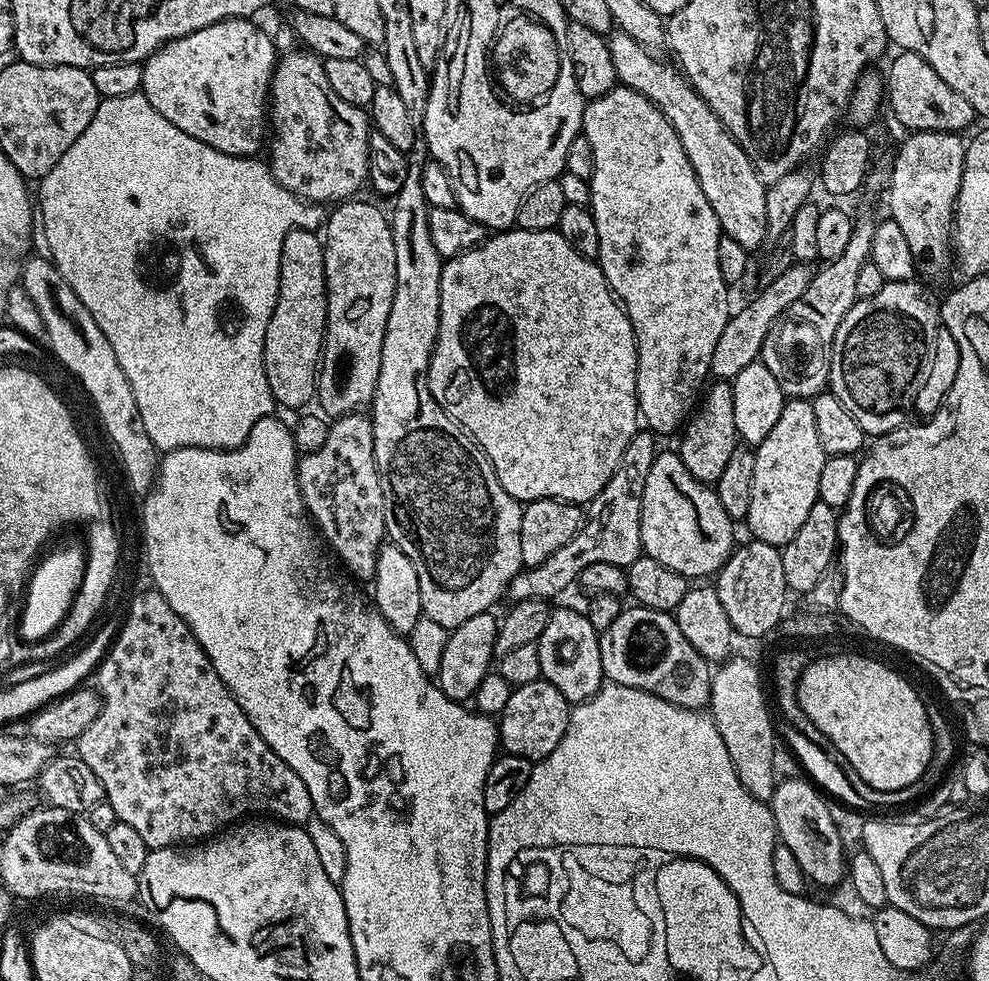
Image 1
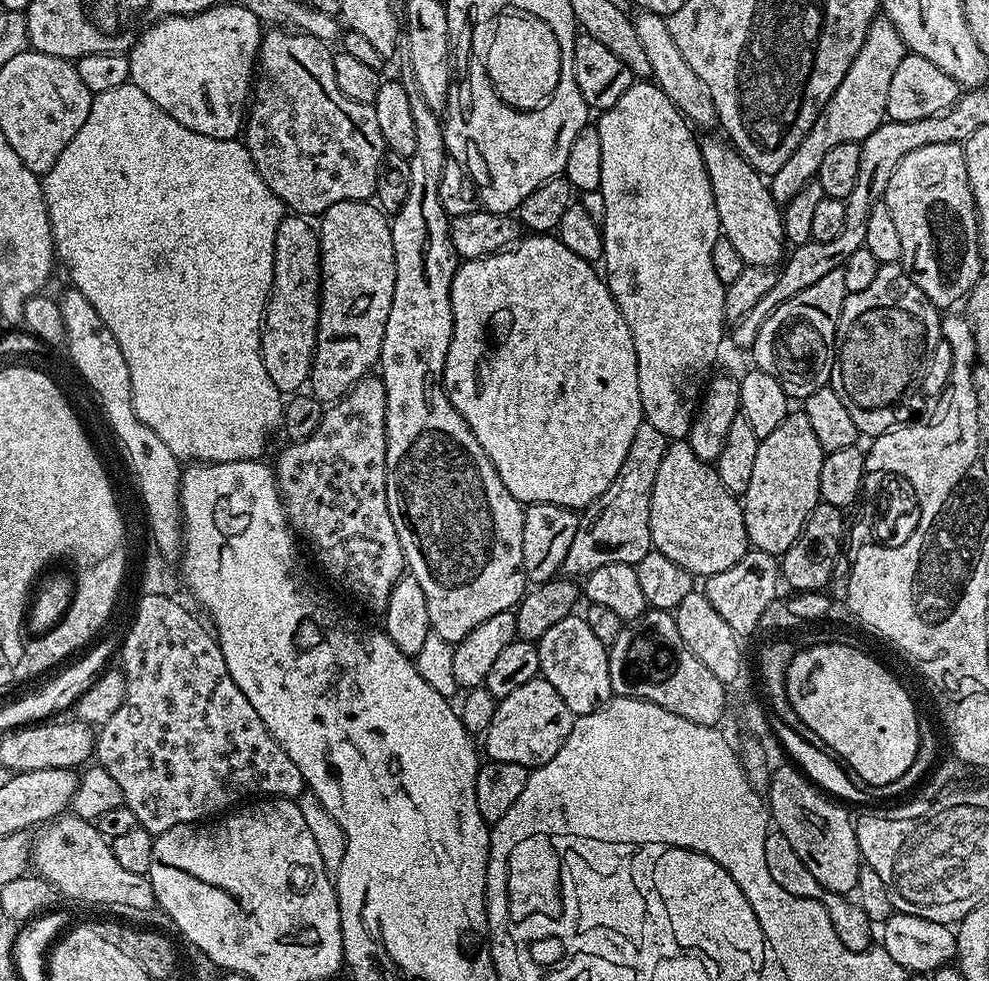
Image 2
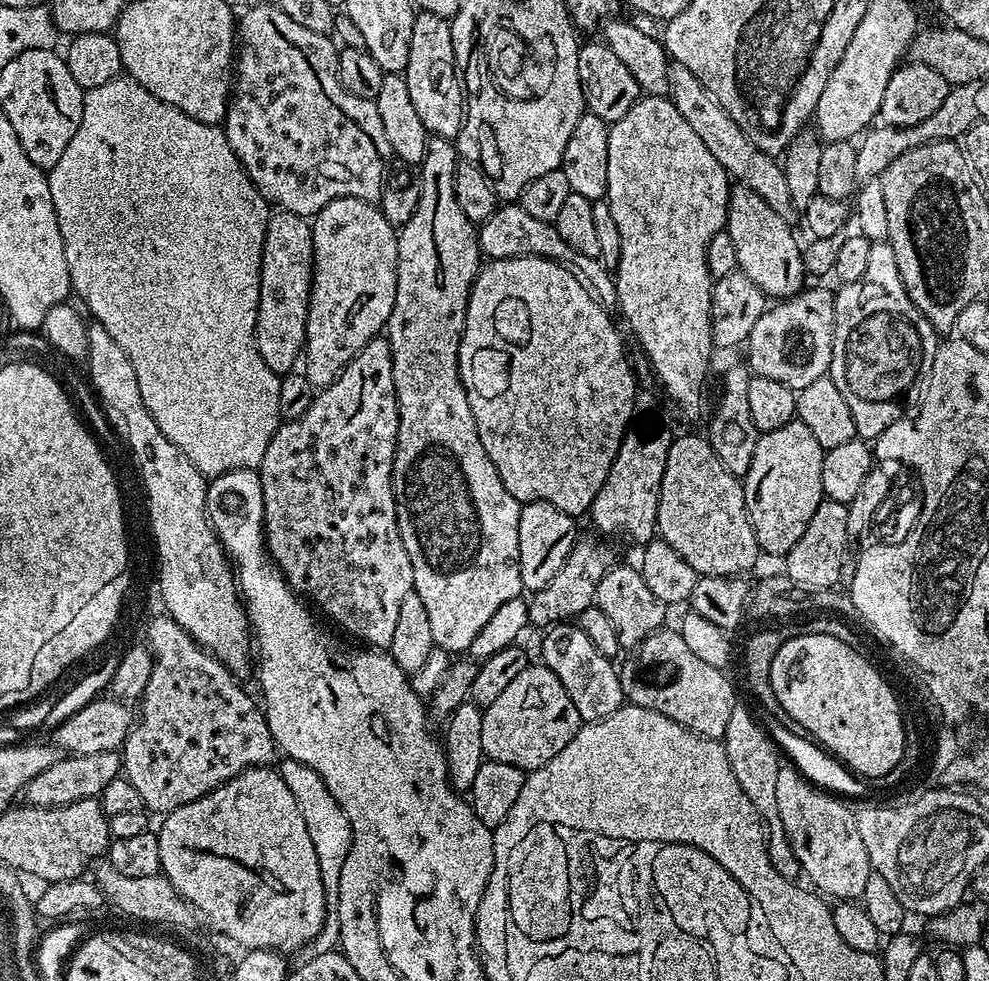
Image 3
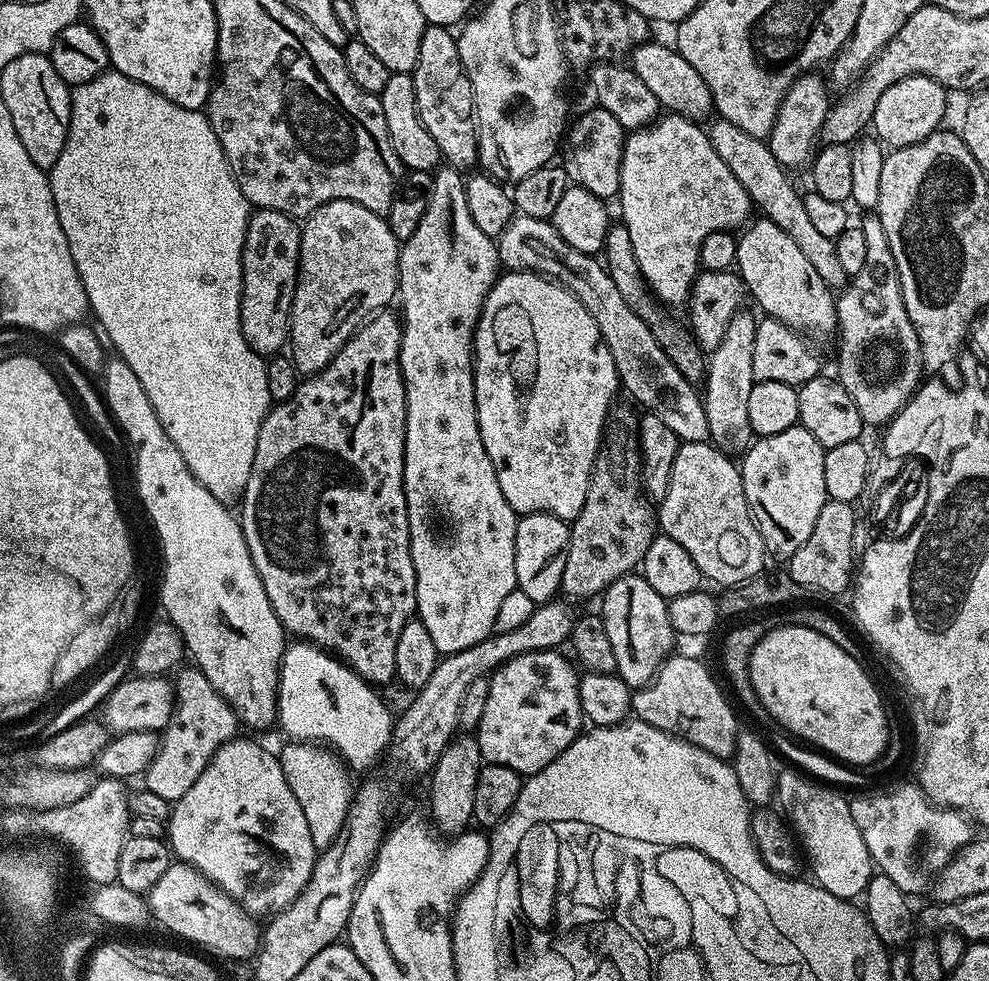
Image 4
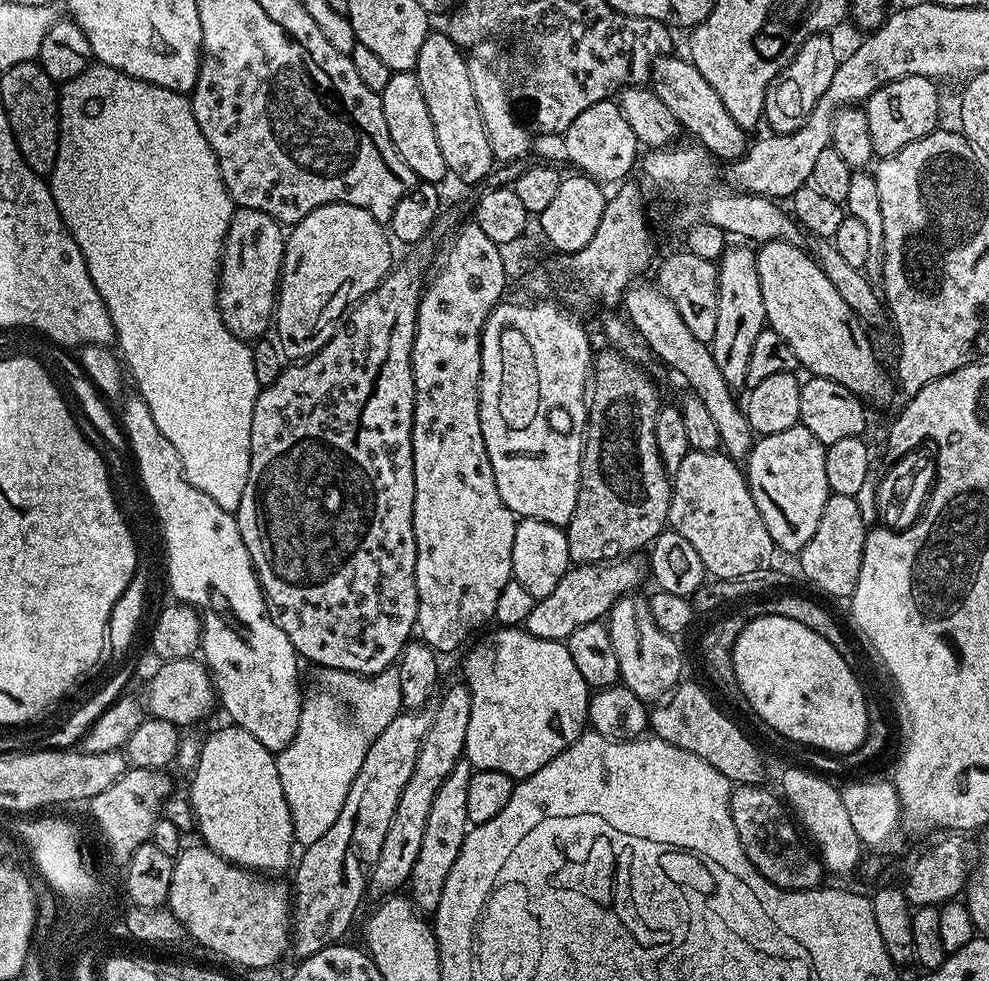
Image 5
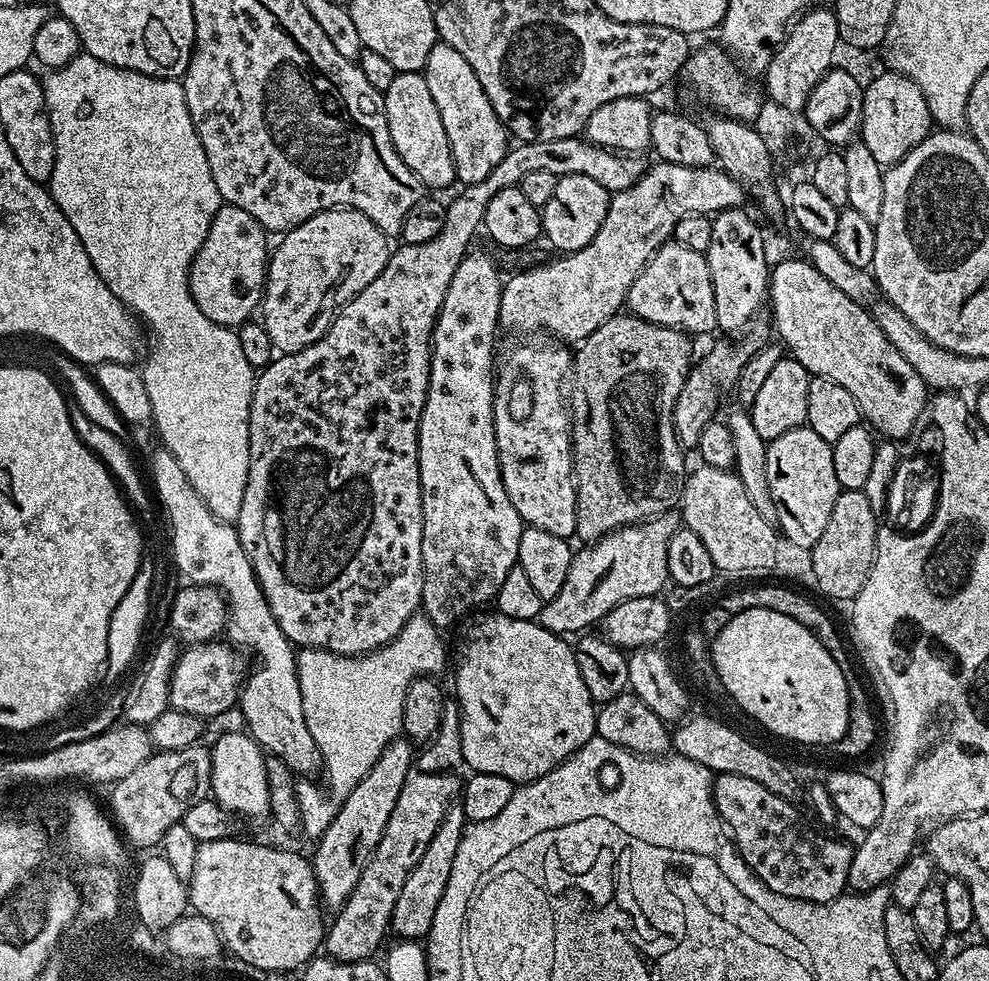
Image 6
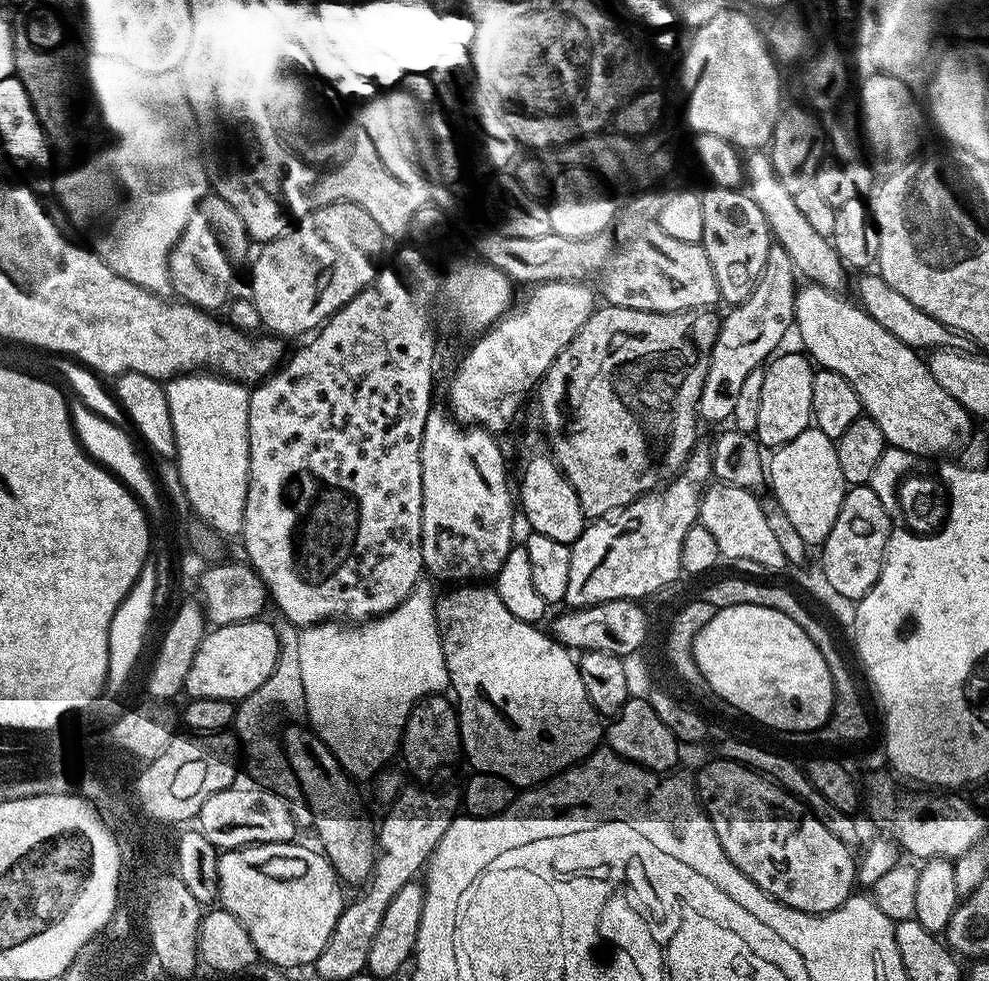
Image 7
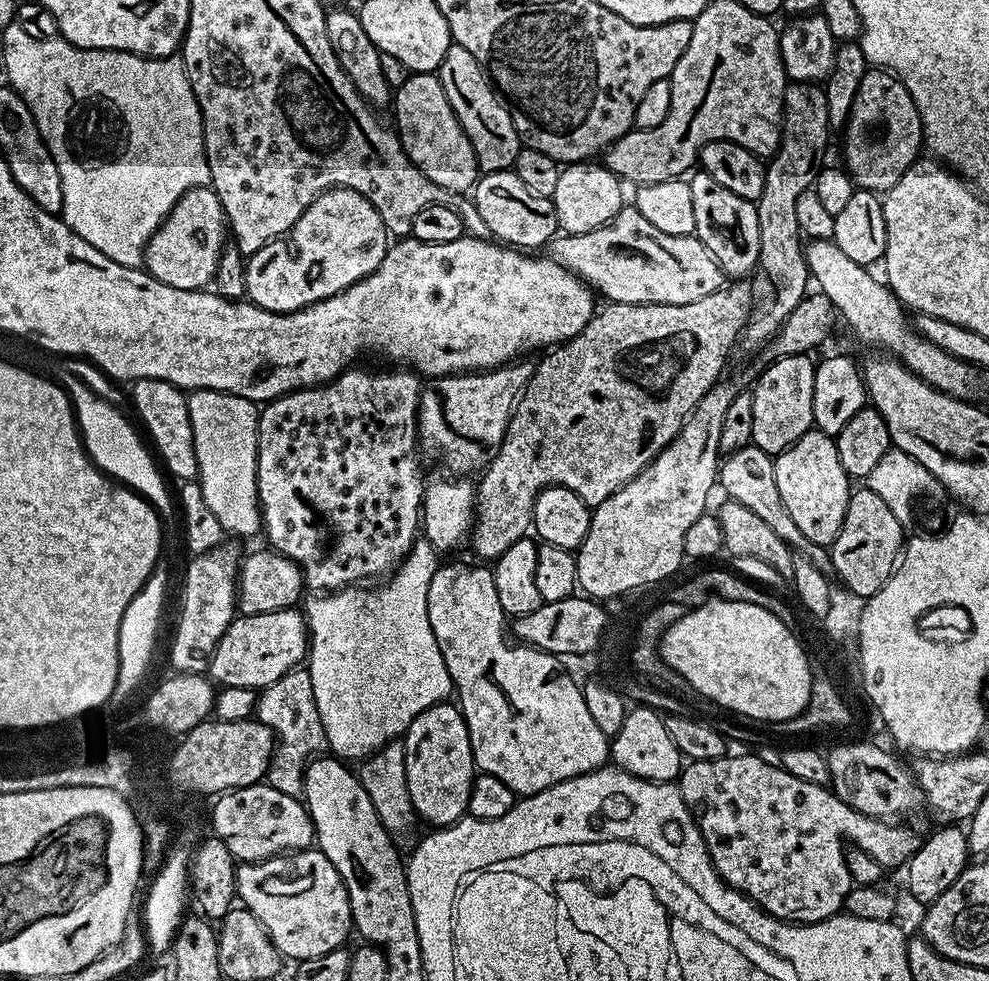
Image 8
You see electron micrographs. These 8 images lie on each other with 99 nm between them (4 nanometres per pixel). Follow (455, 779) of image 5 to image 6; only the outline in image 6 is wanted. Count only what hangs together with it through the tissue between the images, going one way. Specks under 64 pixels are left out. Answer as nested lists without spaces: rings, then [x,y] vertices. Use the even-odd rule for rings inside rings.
[[[453,802],[446,810],[442,822],[438,822],[438,830],[434,830],[430,846],[426,846],[422,858],[418,858],[418,866],[410,870],[401,892],[398,893],[398,902],[394,902],[394,914],[390,925],[393,937],[396,935],[400,940],[417,942],[427,937],[430,926],[434,926],[434,910],[438,910],[438,902],[442,902],[442,894],[450,878],[450,866],[454,864],[454,854],[458,854],[458,842],[462,842],[465,827],[464,808],[458,802]]]

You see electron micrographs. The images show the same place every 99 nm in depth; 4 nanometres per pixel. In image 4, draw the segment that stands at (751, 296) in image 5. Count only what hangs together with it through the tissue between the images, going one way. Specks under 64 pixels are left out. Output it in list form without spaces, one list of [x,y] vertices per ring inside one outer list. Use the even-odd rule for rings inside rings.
[[[741,310],[730,318],[730,326],[726,326],[726,334],[722,334],[722,342],[707,357],[706,375],[702,380],[702,399],[709,427],[708,439],[715,444],[719,452],[733,458],[743,457],[754,443],[754,433],[750,426],[750,390],[756,385],[754,378],[754,334],[756,333],[757,317],[752,317],[747,310]]]

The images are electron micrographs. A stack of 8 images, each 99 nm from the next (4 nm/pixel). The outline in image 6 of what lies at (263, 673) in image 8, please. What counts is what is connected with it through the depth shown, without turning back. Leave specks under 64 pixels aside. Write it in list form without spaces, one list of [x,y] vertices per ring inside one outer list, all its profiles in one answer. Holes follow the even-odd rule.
[[[215,639],[204,644],[189,644],[177,655],[170,678],[168,702],[171,707],[201,718],[220,716],[237,707],[240,689],[246,679],[245,657],[231,643],[220,643]]]

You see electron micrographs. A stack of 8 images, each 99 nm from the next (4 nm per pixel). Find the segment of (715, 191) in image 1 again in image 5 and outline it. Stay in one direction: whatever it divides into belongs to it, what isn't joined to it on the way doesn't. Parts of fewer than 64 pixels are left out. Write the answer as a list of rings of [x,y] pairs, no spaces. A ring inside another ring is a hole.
[[[771,240],[769,244],[761,244],[755,249],[758,286],[762,286],[762,306],[766,306],[767,327],[773,328],[784,339],[786,346],[794,350],[796,363],[801,369],[805,368],[805,373],[842,382],[846,390],[850,390],[869,405],[884,404],[887,400],[889,403],[894,396],[894,384],[890,376],[888,381],[888,376],[864,333],[865,325],[859,316],[852,313],[850,306],[846,306],[842,294],[834,290],[830,278],[826,278],[815,259],[802,249],[803,247],[787,244],[785,240]]]

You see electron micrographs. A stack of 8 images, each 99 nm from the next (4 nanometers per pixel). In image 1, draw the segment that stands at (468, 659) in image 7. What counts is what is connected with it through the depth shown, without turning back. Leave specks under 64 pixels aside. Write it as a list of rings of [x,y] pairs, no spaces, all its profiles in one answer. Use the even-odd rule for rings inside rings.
[[[546,679],[513,688],[506,710],[498,717],[499,747],[507,755],[521,756],[533,762],[546,758],[550,750],[562,742],[562,734],[566,734],[569,711],[568,699],[558,690],[558,686]]]

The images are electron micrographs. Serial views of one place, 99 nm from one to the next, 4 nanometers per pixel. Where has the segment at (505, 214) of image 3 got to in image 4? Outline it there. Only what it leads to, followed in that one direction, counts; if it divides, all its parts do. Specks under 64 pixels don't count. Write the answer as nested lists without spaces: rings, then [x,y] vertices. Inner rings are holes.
[[[519,214],[513,216],[511,222],[506,226],[506,230],[502,230],[502,234],[495,237],[495,241],[498,258],[505,269],[513,272],[539,272],[540,275],[556,280],[564,288],[571,290],[579,301],[586,306],[590,316],[594,318],[594,322],[598,324],[598,328],[602,331],[602,338],[607,344],[607,349],[610,350],[611,358],[614,359],[621,387],[625,393],[628,392],[644,407],[647,413],[661,418],[662,422],[679,437],[681,443],[689,444],[690,442],[700,441],[707,443],[709,441],[706,412],[697,387],[681,374],[674,362],[667,356],[661,344],[657,342],[657,338],[650,327],[624,302],[623,295],[619,293],[619,289],[612,281],[608,269],[597,257],[582,254],[580,250],[570,246],[558,234],[551,221]]]

